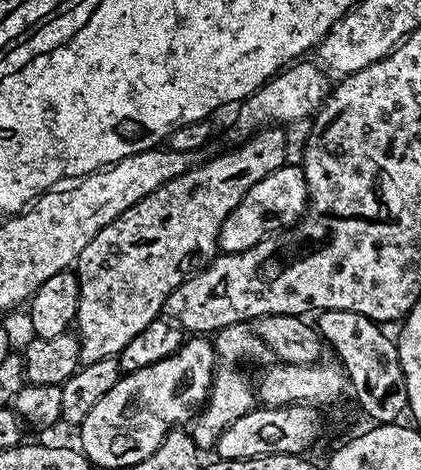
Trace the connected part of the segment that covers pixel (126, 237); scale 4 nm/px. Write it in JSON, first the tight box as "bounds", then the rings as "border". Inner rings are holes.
{"bounds":[73,125,288,364],"border":[[[279,125],[264,127],[248,143],[240,143],[234,149],[227,149],[231,151],[217,156],[216,159],[215,156],[208,158],[206,163],[202,163],[199,167],[193,168],[192,171],[186,171],[181,177],[177,177],[173,181],[161,185],[161,189],[149,193],[149,197],[145,197],[141,201],[137,201],[137,205],[125,209],[125,213],[121,213],[121,217],[117,217],[117,221],[105,225],[105,229],[101,229],[101,233],[97,233],[97,237],[93,237],[93,241],[89,241],[89,245],[85,245],[85,249],[81,249],[79,258],[73,264],[75,276],[79,278],[79,308],[77,309],[75,323],[77,324],[77,334],[79,337],[80,364],[92,363],[93,361],[101,361],[102,359],[118,356],[119,352],[125,349],[125,345],[129,345],[129,341],[133,341],[133,337],[137,337],[137,333],[141,333],[160,318],[169,293],[173,293],[173,289],[177,289],[177,285],[184,283],[196,271],[203,270],[215,258],[219,251],[219,234],[221,233],[223,222],[229,217],[229,213],[233,213],[233,209],[237,209],[241,197],[245,197],[245,193],[249,193],[249,189],[253,189],[253,185],[257,185],[257,181],[261,181],[261,177],[265,177],[269,173],[281,169],[288,162],[287,135],[283,131],[286,130]]]}

